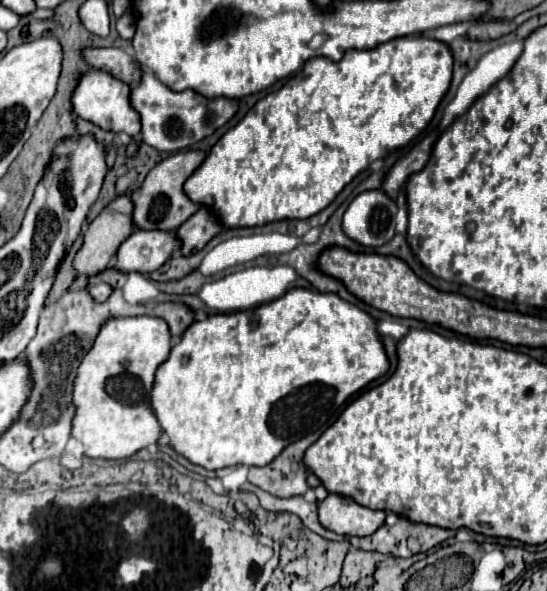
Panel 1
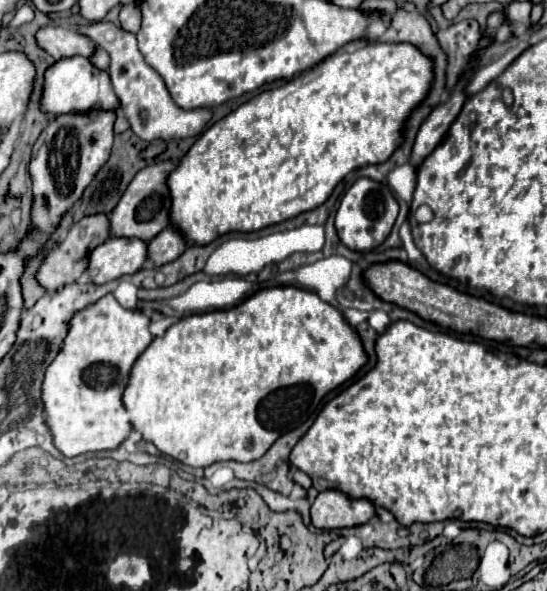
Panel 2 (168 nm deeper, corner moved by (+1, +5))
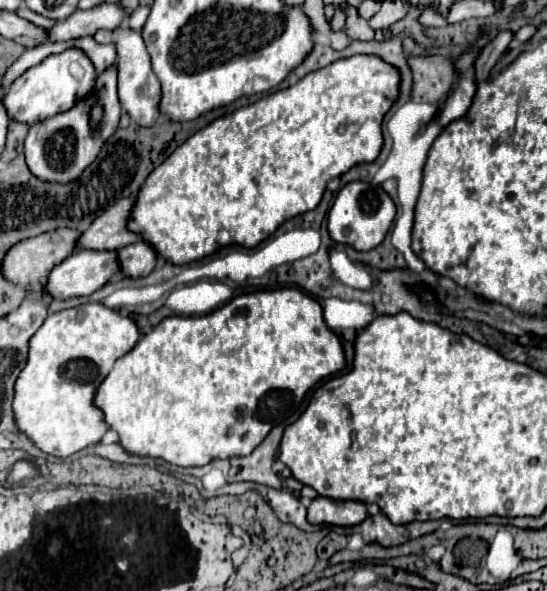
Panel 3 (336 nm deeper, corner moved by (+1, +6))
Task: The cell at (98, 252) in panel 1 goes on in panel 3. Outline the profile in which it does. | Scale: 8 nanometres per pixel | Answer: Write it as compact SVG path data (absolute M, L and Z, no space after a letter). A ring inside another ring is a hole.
M61 228L61 230L53 230L49 234L41 234L37 238L29 238L25 242L19 242L5 256L5 262L3 262L5 278L17 286L27 286L31 290L43 288L49 280L49 272L53 270L53 266L61 264L69 254L73 254L77 250L79 236L81 236L81 232L75 228Z

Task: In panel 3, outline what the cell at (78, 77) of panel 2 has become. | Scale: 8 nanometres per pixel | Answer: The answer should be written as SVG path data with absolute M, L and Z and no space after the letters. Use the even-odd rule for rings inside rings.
M69 48L61 54L47 56L39 66L33 66L23 76L19 76L11 84L11 90L3 98L3 104L9 112L9 118L33 124L37 120L45 120L73 108L77 100L91 94L91 90L95 88L95 80L97 72L91 60L81 50Z

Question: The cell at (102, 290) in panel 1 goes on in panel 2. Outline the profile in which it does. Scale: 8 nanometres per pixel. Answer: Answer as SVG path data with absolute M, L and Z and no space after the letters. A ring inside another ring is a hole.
M111 293L99 299L97 303L77 311L77 315L73 315L69 323L71 327L63 339L61 351L55 355L55 359L45 369L45 379L41 385L41 401L43 401L47 427L53 435L53 445L65 457L77 457L81 453L115 449L129 435L131 425L123 417L125 409L121 403L121 393L129 379L131 365L153 341L153 335L149 333L149 317L143 315L141 311L123 309Z

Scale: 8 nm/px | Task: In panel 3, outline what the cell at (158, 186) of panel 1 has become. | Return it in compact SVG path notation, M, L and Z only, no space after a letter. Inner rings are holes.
M135 194L115 202L101 218L97 218L79 238L79 248L91 250L119 250L123 246L135 244L141 240L139 234L127 228L131 220L131 208L135 204Z

